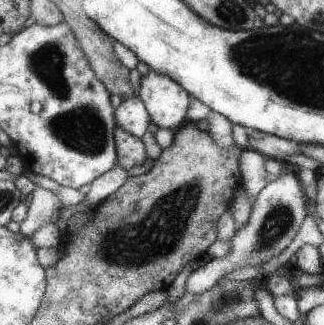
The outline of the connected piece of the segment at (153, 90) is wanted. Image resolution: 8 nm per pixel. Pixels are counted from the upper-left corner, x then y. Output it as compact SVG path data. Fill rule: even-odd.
M149 70L139 78L136 95L149 113L149 119L159 129L176 129L184 122L190 100L188 92L168 75Z

